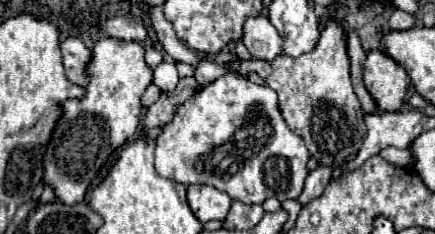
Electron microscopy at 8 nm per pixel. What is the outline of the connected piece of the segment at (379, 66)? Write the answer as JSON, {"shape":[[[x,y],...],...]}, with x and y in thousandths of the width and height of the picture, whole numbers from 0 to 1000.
{"shape":[[[853,218],[839,261],[834,346],[876,474],[922,474],[940,380],[931,295],[880,218]]]}

